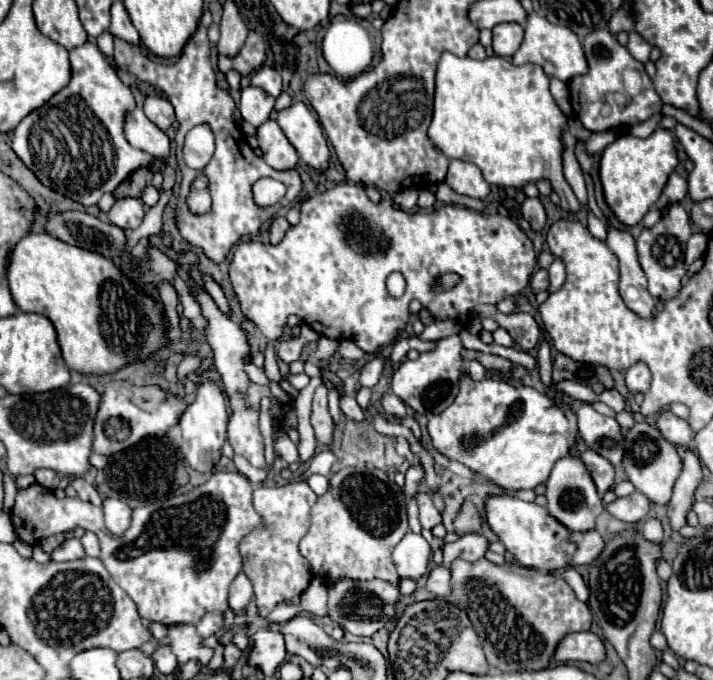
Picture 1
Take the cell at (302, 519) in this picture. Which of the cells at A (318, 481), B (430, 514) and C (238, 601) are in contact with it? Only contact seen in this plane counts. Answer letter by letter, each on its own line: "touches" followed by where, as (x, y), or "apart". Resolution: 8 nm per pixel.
A: touches (310, 488)
B: apart
C: touches (249, 580)

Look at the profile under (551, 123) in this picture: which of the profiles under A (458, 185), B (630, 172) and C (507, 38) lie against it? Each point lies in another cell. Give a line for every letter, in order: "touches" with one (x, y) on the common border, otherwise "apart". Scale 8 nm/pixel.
A: touches (477, 168)
B: apart
C: touches (502, 56)

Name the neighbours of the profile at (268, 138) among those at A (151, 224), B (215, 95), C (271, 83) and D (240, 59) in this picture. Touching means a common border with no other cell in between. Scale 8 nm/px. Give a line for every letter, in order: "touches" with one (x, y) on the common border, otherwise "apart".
A: apart
B: touches (275, 168)
C: apart
D: apart

